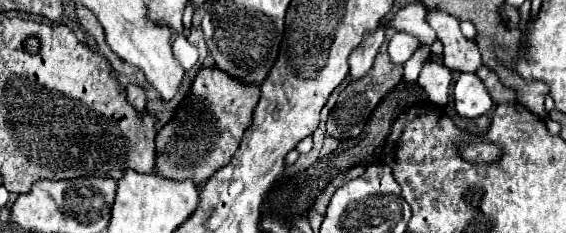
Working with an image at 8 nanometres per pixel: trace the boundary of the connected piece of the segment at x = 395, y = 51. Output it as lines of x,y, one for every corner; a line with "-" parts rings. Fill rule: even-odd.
395,34
389,42
389,58
395,66
403,68
405,62
413,56
413,52
419,48
419,40
415,36
409,36
409,34

